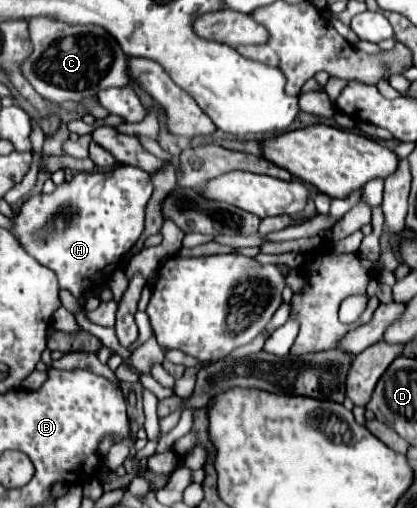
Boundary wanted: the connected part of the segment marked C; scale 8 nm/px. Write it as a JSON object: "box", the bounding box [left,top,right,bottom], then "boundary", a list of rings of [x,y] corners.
{"box":[23,17,129,101],"boundary":[[[55,17],[29,19],[33,53],[23,63],[23,75],[33,81],[33,89],[49,101],[81,101],[99,89],[125,87],[129,83],[129,57],[121,45],[99,25],[67,25]]]}

